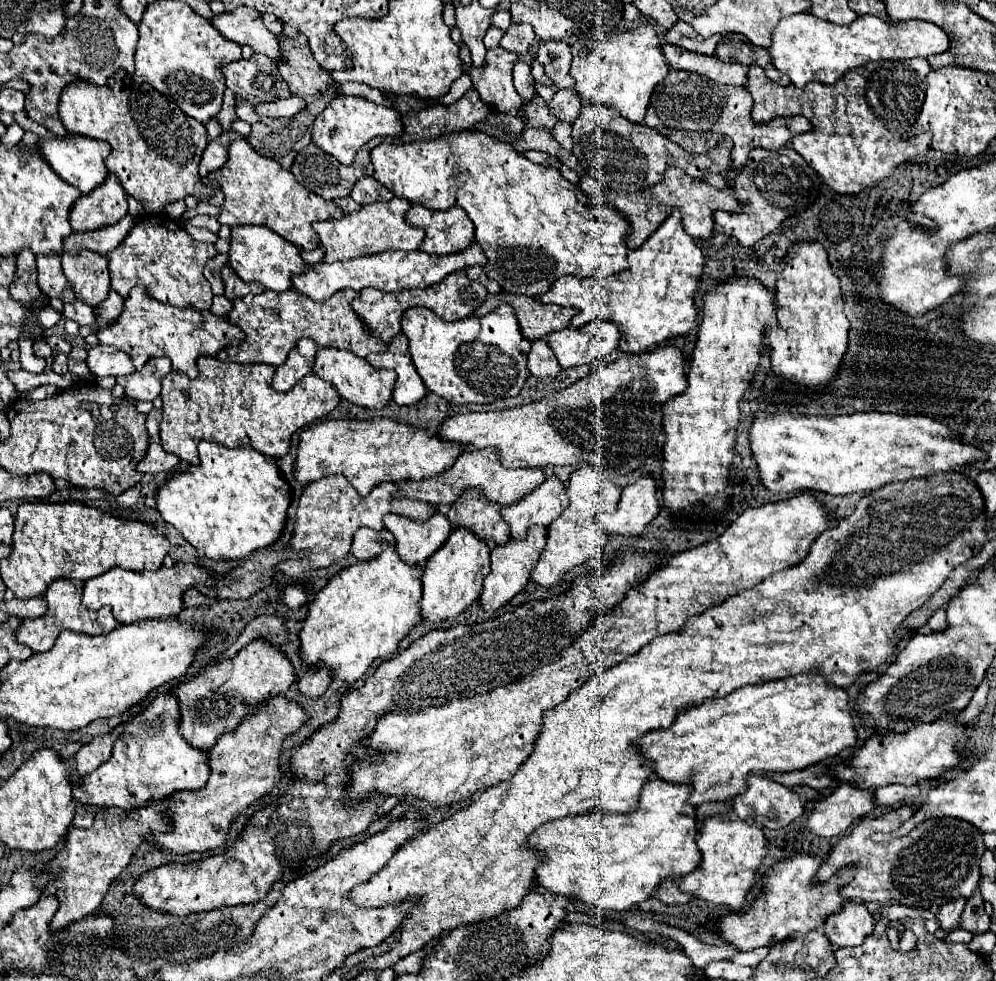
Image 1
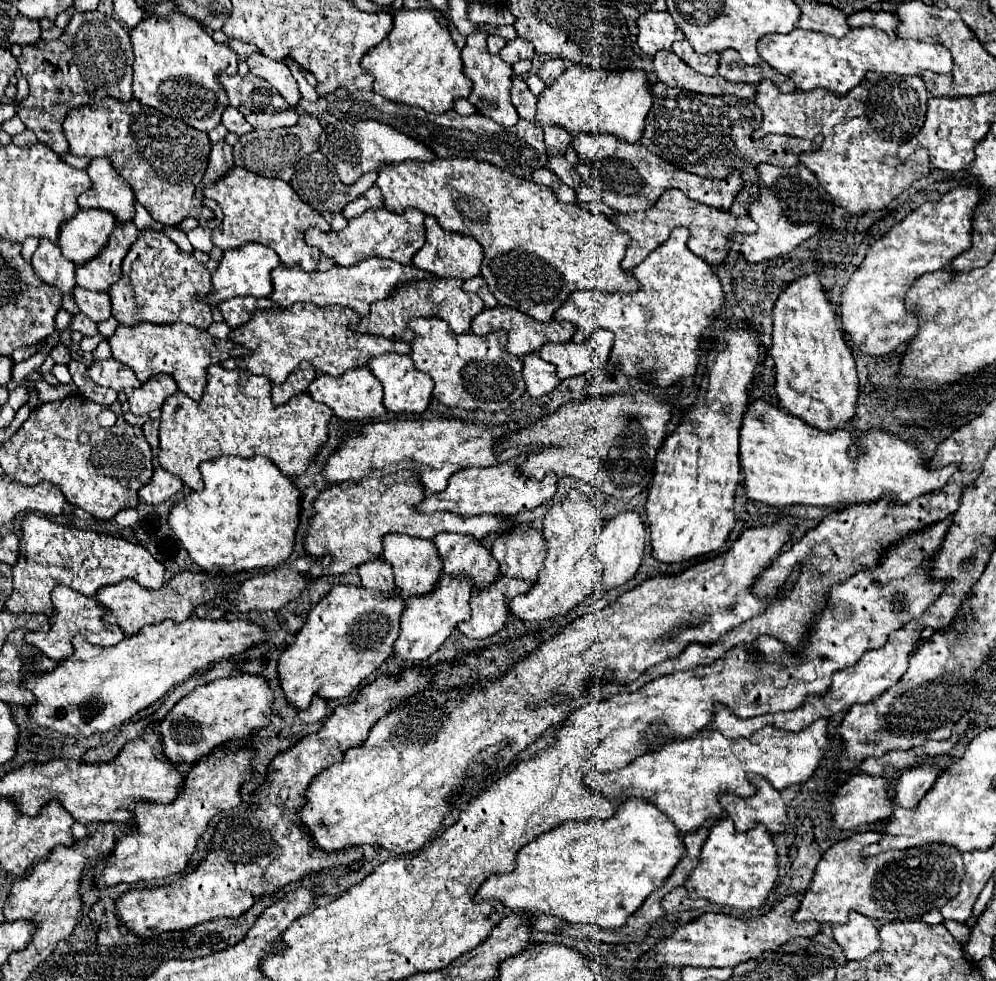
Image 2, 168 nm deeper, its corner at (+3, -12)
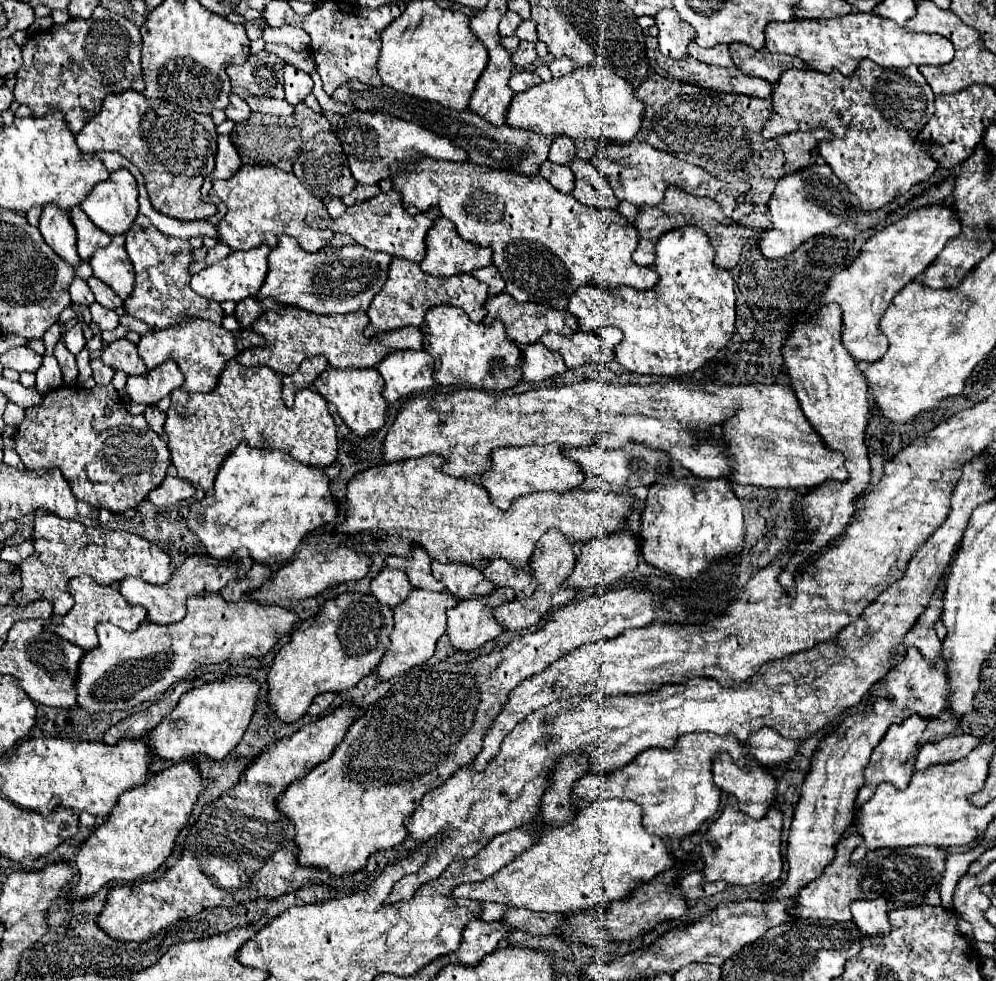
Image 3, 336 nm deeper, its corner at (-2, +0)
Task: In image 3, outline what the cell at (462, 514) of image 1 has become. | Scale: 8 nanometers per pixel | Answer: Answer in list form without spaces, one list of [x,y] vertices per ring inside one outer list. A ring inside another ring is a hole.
[[[433,563],[431,565],[433,577],[437,581],[443,581],[447,591],[457,597],[459,601],[471,599],[475,595],[489,595],[495,587],[483,577],[481,571],[463,565],[463,563]]]

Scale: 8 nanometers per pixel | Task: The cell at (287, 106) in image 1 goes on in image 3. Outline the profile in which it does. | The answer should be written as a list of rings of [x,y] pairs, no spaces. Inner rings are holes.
[[[251,96],[246,99],[252,112],[259,112],[271,116],[290,116],[294,113],[294,107],[285,99]]]

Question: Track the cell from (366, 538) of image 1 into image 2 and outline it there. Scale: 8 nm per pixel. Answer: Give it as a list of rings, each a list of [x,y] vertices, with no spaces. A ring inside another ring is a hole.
[[[374,559],[358,565],[358,575],[362,579],[362,587],[376,589],[382,593],[392,593],[396,589],[392,567],[384,563],[384,559]]]

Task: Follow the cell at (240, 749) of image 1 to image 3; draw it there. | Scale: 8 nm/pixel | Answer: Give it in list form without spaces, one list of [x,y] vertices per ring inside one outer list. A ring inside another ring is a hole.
[[[177,763],[143,785],[125,791],[107,821],[99,825],[75,853],[79,883],[71,887],[71,897],[93,897],[109,881],[133,881],[153,873],[175,847],[177,833],[185,827],[195,801],[203,793],[205,781],[199,777],[195,763]]]

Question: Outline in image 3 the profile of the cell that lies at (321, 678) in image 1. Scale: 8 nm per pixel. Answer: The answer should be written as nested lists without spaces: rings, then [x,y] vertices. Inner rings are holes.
[[[321,693],[321,695],[317,695],[317,699],[313,699],[313,705],[309,707],[309,715],[319,717],[319,715],[327,713],[331,703],[333,703],[333,699],[335,699],[335,693]]]

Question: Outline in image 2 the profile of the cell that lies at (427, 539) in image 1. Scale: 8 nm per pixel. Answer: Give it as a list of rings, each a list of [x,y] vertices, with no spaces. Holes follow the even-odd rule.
[[[384,535],[384,551],[382,557],[392,565],[396,587],[404,591],[404,595],[426,595],[434,589],[440,579],[440,559],[436,559],[436,545],[432,541],[424,541],[410,535]]]

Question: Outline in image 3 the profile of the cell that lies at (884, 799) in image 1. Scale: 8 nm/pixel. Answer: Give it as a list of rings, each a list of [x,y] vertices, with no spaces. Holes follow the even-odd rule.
[[[971,735],[945,737],[937,743],[925,743],[919,749],[919,755],[915,761],[915,771],[925,771],[931,765],[939,765],[939,763],[959,761],[969,751],[973,751],[973,747],[977,747],[977,743],[979,743],[979,739],[971,737]]]

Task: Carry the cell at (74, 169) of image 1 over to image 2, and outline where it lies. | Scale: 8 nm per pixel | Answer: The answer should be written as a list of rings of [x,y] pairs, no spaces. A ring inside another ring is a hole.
[[[104,157],[92,159],[86,173],[92,179],[92,187],[78,197],[80,209],[106,209],[118,223],[130,221],[134,215],[134,193],[118,171],[114,171],[112,163]]]

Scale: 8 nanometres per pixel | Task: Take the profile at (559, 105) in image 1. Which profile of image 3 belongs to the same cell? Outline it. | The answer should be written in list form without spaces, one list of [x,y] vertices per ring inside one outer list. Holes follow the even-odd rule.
[[[557,137],[553,139],[549,161],[557,165],[569,165],[575,159],[575,141],[569,137]]]

